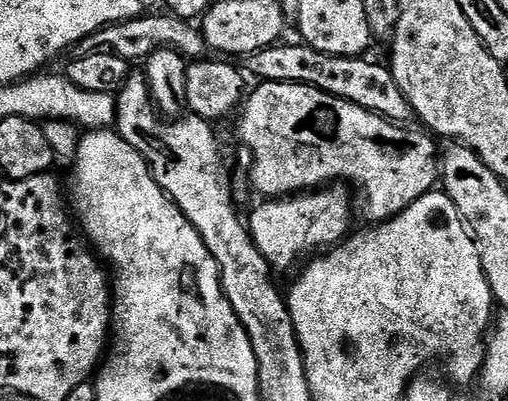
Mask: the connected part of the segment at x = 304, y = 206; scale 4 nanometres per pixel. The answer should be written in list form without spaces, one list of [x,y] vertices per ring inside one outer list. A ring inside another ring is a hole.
[[[336,184],[299,196],[261,201],[261,206],[246,218],[246,229],[273,271],[288,270],[303,254],[311,255],[344,241],[352,222],[351,193],[353,191],[347,185]]]

